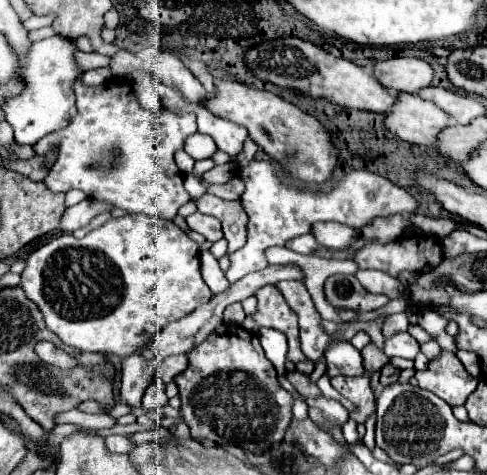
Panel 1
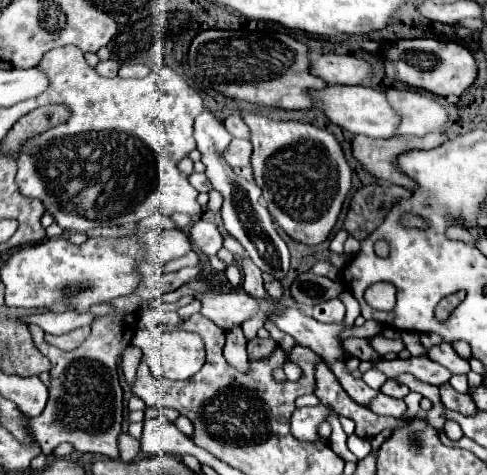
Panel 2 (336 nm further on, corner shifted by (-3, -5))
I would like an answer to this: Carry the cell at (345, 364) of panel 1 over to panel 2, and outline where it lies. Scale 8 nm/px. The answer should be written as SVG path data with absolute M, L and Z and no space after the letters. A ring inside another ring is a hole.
M379 394L371 402L369 408L379 416L393 416L393 418L401 418L407 412L407 404L403 400L397 400L397 398L391 398L385 394Z

